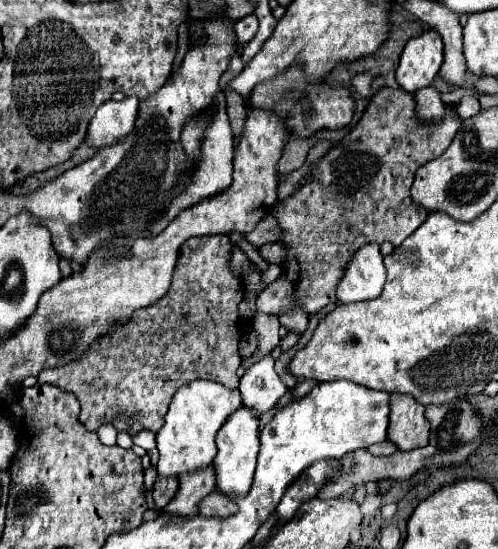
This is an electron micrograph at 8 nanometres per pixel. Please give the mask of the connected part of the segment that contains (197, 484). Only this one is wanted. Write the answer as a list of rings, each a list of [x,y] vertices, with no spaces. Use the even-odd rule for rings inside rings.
[[[203,468],[197,472],[181,474],[179,478],[179,490],[175,498],[169,502],[169,506],[163,508],[163,512],[173,516],[197,516],[199,514],[199,502],[215,490],[215,472],[213,468]]]

